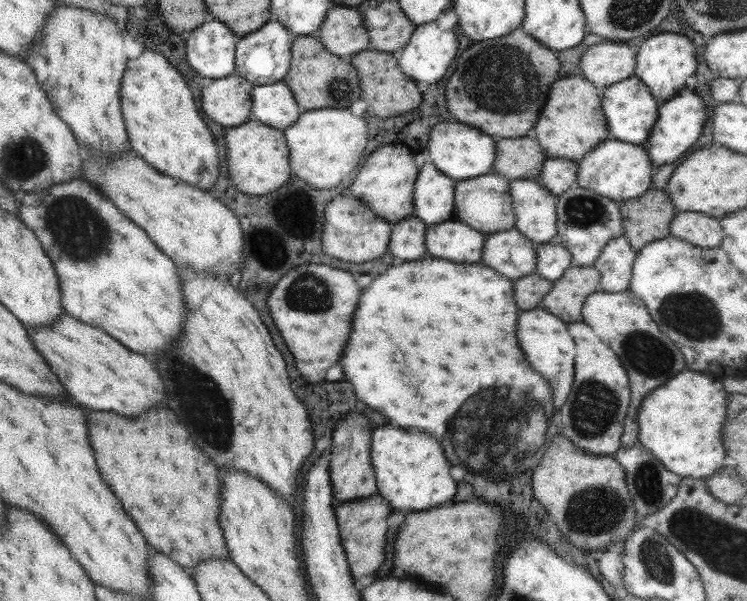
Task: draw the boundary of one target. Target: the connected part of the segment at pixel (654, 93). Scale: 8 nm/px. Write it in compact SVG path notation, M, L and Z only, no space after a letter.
M658 32L641 42L635 49L634 59L635 66L632 74L647 86L653 100L665 101L673 98L684 88L685 78L689 78L695 72L697 64L691 38L679 34L667 34L667 32Z

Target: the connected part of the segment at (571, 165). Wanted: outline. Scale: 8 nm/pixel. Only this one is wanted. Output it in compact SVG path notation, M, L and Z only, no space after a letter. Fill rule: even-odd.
M546 159L536 180L549 191L549 194L558 196L576 182L577 161Z

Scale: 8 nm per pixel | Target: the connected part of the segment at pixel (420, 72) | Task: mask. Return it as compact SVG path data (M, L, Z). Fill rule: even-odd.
M434 21L415 25L401 58L401 72L415 82L437 82L457 52L455 34L440 30Z

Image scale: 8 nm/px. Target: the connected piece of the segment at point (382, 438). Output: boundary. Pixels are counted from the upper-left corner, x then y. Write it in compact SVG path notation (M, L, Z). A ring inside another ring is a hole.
M375 428L371 432L370 463L376 482L376 492L401 510L427 510L443 504L455 494L455 482L447 474L447 462L441 448L421 432L405 432L397 428Z

